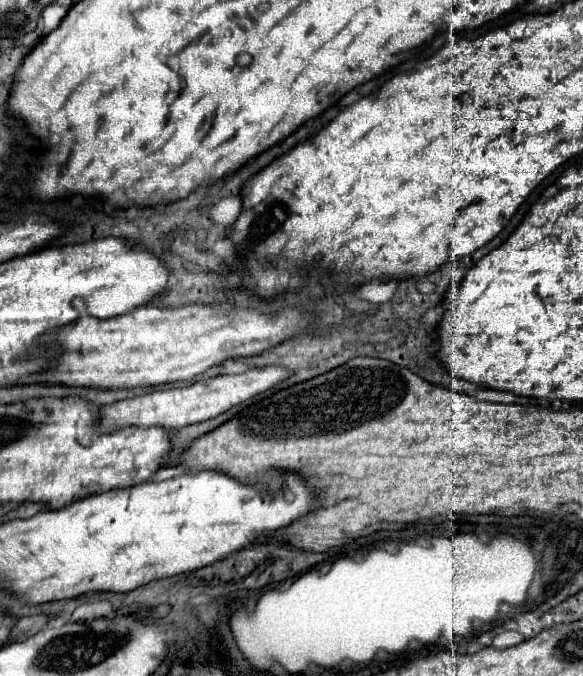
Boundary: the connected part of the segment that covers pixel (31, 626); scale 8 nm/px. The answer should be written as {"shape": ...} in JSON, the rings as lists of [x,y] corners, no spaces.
{"shape":[[[35,615],[35,617],[21,617],[17,621],[17,625],[13,627],[13,633],[11,633],[11,639],[9,641],[23,641],[23,639],[29,639],[31,635],[39,633],[53,617],[49,615]]]}

